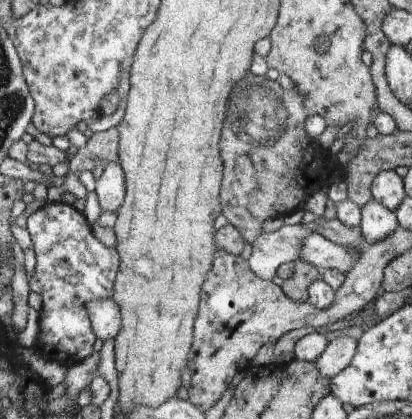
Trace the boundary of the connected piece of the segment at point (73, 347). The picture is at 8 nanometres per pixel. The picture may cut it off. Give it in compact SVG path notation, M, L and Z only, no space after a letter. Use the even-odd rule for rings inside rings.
M59 201L45 203L27 218L26 227L36 257L29 288L42 297L37 344L28 353L35 352L44 359L71 366L93 354L96 334L86 305L96 298L113 297L116 275L122 263L119 251L104 247L94 237L84 214Z

